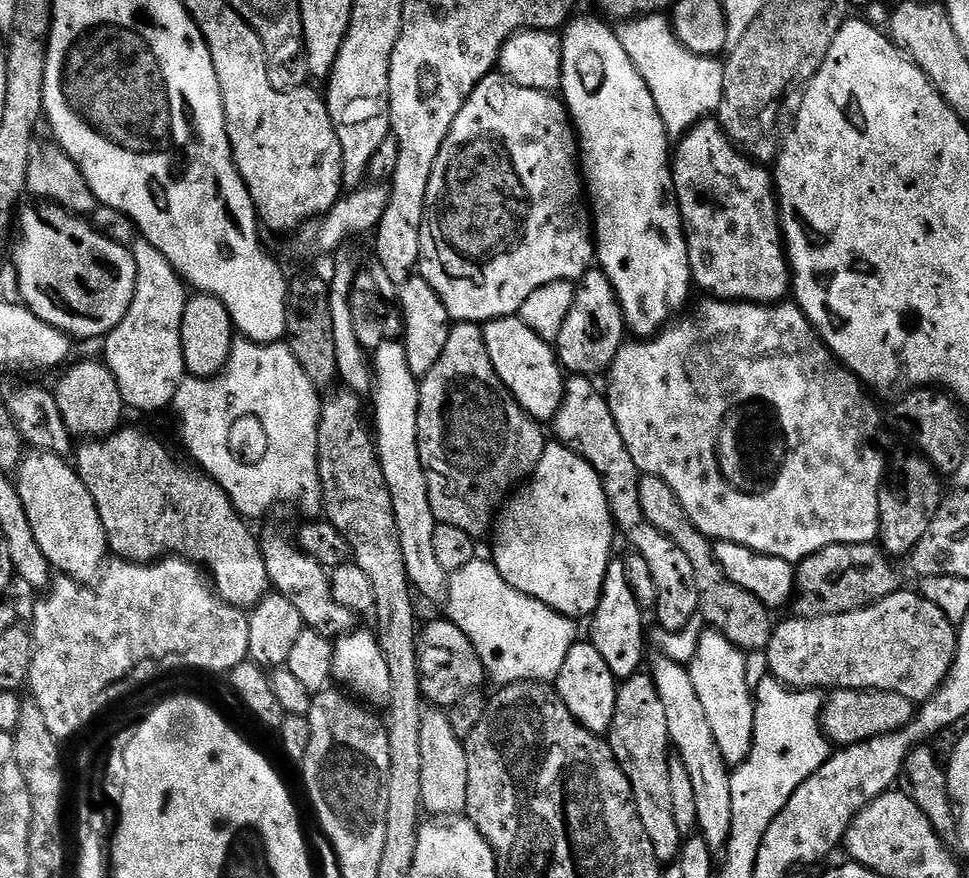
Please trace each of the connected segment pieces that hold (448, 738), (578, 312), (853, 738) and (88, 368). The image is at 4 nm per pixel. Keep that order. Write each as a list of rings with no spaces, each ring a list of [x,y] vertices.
[[[444,710],[425,711],[420,717],[422,742],[422,796],[425,809],[433,815],[461,815],[468,806],[468,759],[461,737],[454,734]]]
[[[589,270],[580,277],[570,314],[562,322],[562,330],[554,342],[556,355],[569,373],[596,378],[611,368],[618,350],[626,343],[626,325],[616,291],[608,276],[599,270]]]
[[[842,688],[833,691],[827,697],[822,713],[822,727],[825,736],[833,745],[845,746],[900,731],[912,721],[913,717],[913,701],[902,698],[902,694]]]
[[[86,360],[74,364],[64,370],[64,376],[57,386],[54,386],[53,391],[65,427],[76,438],[84,436],[80,438],[89,440],[112,435],[121,427],[122,416],[126,413],[126,405],[121,391],[118,390],[117,380],[103,361]]]

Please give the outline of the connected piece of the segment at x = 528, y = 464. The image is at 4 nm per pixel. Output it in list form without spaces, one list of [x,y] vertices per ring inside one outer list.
[[[458,322],[449,329],[446,346],[438,362],[434,362],[432,369],[419,381],[419,390],[417,442],[429,481],[440,487],[439,515],[450,526],[465,531],[473,538],[480,538],[487,532],[489,535],[494,517],[509,499],[510,493],[531,477],[540,461],[546,443],[544,432],[540,429],[543,427],[524,411],[500,380],[493,364],[493,353],[484,341],[484,329],[476,322]]]

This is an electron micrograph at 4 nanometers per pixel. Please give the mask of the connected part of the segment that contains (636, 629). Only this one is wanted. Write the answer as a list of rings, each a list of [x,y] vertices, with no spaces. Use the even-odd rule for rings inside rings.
[[[613,558],[608,561],[606,578],[600,591],[600,601],[596,611],[590,617],[592,623],[592,647],[602,654],[606,666],[616,675],[617,681],[623,682],[635,676],[641,671],[644,660],[644,640],[646,644],[646,632],[644,636],[645,609],[640,607],[638,598],[634,598],[634,592],[630,590],[628,581],[628,569],[625,561]]]

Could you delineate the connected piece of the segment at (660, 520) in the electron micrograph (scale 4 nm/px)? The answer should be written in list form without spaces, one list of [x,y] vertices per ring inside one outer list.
[[[648,473],[641,475],[639,482],[639,505],[642,508],[644,517],[652,526],[675,541],[680,548],[685,549],[687,557],[690,558],[695,566],[696,572],[700,574],[701,597],[708,600],[708,597],[718,593],[718,608],[705,607],[703,609],[702,615],[705,621],[713,629],[719,630],[740,651],[750,654],[758,650],[760,652],[765,651],[775,628],[774,619],[772,620],[771,618],[773,616],[771,611],[758,598],[750,594],[749,591],[742,590],[736,584],[724,578],[713,553],[708,552],[708,554],[704,555],[707,543],[689,522],[688,515],[686,515],[684,508],[678,502],[677,496],[670,490],[669,484],[663,482],[656,475]]]

